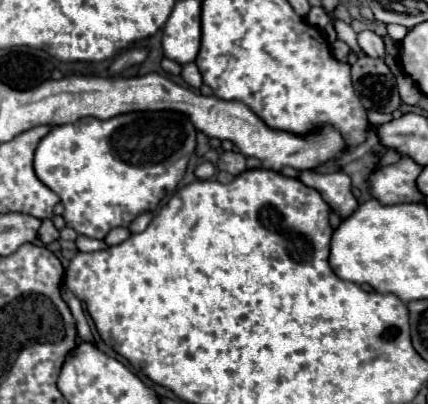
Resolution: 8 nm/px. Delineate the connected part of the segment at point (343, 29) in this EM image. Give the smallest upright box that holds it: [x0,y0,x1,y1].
[335,21,365,57]

